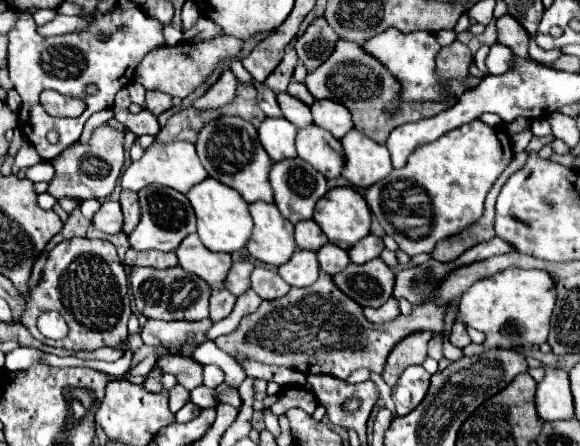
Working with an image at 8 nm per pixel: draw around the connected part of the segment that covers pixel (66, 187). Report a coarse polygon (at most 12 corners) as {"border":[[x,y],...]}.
{"border":[[104,124],[52,160],[48,194],[110,196],[124,164],[124,130]]}

